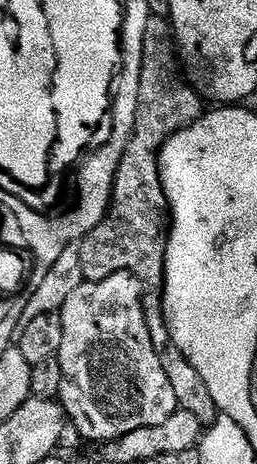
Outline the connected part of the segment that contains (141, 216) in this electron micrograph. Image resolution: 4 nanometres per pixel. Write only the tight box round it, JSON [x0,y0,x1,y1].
[80,16,217,426]

